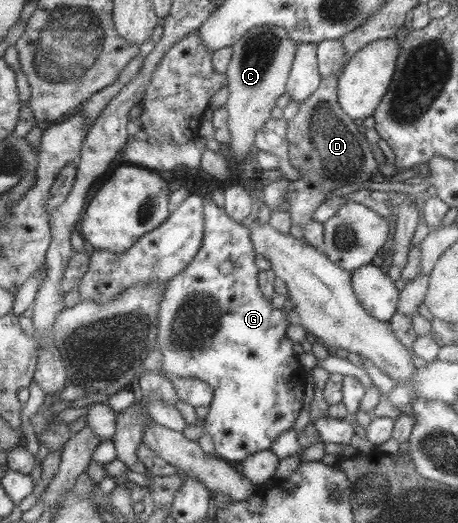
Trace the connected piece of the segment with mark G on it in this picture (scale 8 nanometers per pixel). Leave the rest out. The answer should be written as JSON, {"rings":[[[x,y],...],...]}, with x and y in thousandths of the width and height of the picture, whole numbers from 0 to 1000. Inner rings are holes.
{"rings":[[[441,373],[441,413],[445,444],[441,444],[441,465],[428,484],[428,489],[415,499],[415,505],[384,528],[376,530],[371,537],[365,537],[367,547],[358,551],[358,562],[345,577],[345,635],[341,635],[341,663],[354,679],[349,688],[349,707],[362,725],[371,727],[371,721],[419,721],[445,728],[465,744],[463,769],[454,774],[456,784],[448,793],[448,801],[441,807],[443,826],[454,828],[463,836],[463,847],[467,853],[467,866],[474,874],[493,881],[520,881],[526,883],[541,868],[550,868],[563,860],[590,859],[598,837],[605,837],[616,826],[638,818],[642,803],[651,797],[651,788],[657,782],[662,765],[664,744],[668,736],[668,707],[659,706],[651,692],[651,663],[644,656],[638,656],[624,642],[624,625],[644,612],[633,612],[627,591],[618,585],[614,589],[598,589],[590,579],[590,572],[581,572],[568,556],[561,541],[561,524],[566,522],[563,511],[555,505],[557,488],[550,463],[546,463],[546,444],[541,436],[531,430],[522,430],[509,419],[502,419],[493,411],[487,396],[472,396],[467,384],[459,380],[459,373]],[[485,503],[502,503],[507,514],[498,518],[480,518],[480,507]]]}

